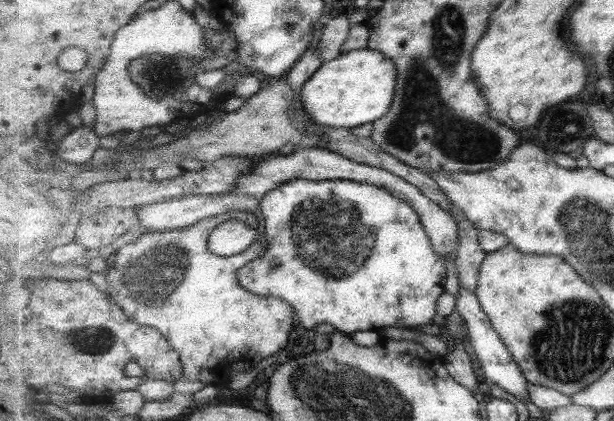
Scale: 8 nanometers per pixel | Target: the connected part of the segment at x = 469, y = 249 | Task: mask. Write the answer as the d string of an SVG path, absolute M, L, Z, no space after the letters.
M455 206L452 214L457 219L460 229L463 229L463 234L460 234L460 249L457 258L459 282L467 290L477 292L480 272L488 257L488 252L481 244L481 230L461 208Z

